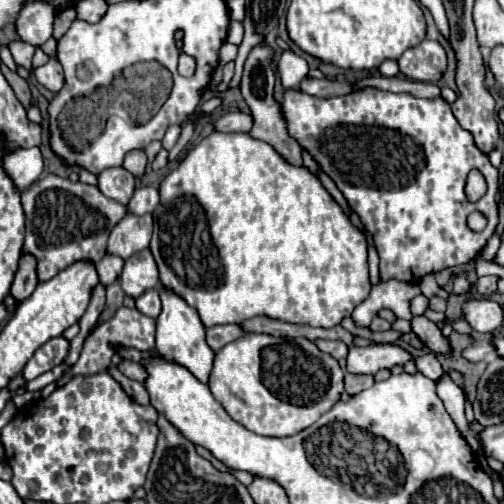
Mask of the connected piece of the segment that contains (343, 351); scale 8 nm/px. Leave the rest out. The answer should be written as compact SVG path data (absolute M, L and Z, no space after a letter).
M315 340L317 348L321 352L327 352L331 354L335 360L341 360L341 358L347 358L347 352L349 352L349 346L343 344L341 340Z

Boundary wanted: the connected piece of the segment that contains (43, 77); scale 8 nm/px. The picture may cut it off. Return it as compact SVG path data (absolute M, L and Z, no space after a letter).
M51 58L45 66L35 70L35 78L53 94L57 94L63 86L65 86L65 78L63 78L63 68L59 64L57 58Z

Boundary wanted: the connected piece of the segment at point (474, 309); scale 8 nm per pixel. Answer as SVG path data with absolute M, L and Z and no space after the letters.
M469 298L463 302L463 318L475 330L493 334L503 322L503 308L489 298Z

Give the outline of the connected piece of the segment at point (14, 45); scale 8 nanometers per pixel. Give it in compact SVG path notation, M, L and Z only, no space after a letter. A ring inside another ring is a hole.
M13 40L13 42L9 42L9 50L11 50L11 54L13 54L15 64L31 70L31 58L33 58L33 54L35 54L35 48L33 48L31 44L27 44L27 42L23 42L23 40Z

